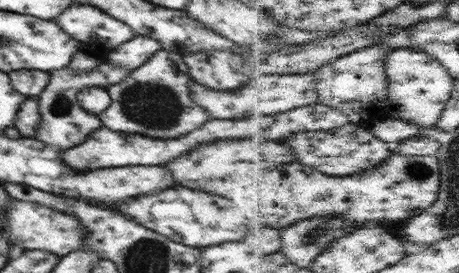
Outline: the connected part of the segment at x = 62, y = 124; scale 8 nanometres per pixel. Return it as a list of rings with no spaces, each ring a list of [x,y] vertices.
[[[104,63],[100,65],[98,69],[94,69],[92,73],[74,73],[70,67],[66,69],[60,69],[58,73],[52,73],[48,87],[42,91],[42,95],[38,97],[38,103],[40,103],[40,125],[38,131],[36,131],[36,139],[40,139],[42,143],[46,143],[50,147],[58,147],[58,149],[70,149],[74,145],[80,145],[82,141],[86,141],[86,137],[90,133],[94,133],[96,129],[102,127],[100,119],[92,113],[86,113],[78,99],[76,99],[76,93],[84,87],[104,87],[107,89],[114,83],[118,83],[120,79],[127,78],[130,75],[132,69],[118,69],[111,63]]]

